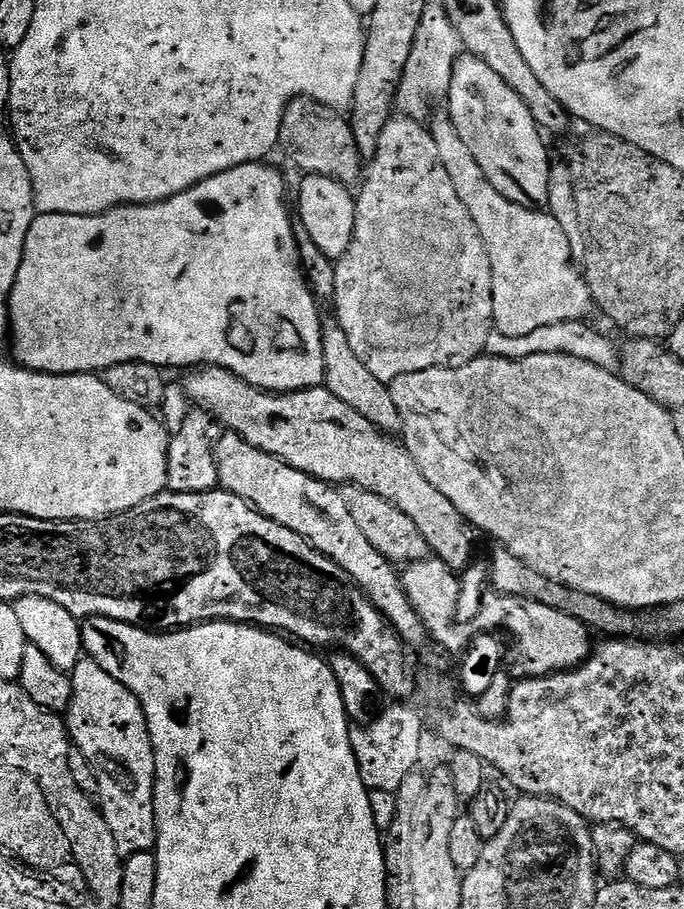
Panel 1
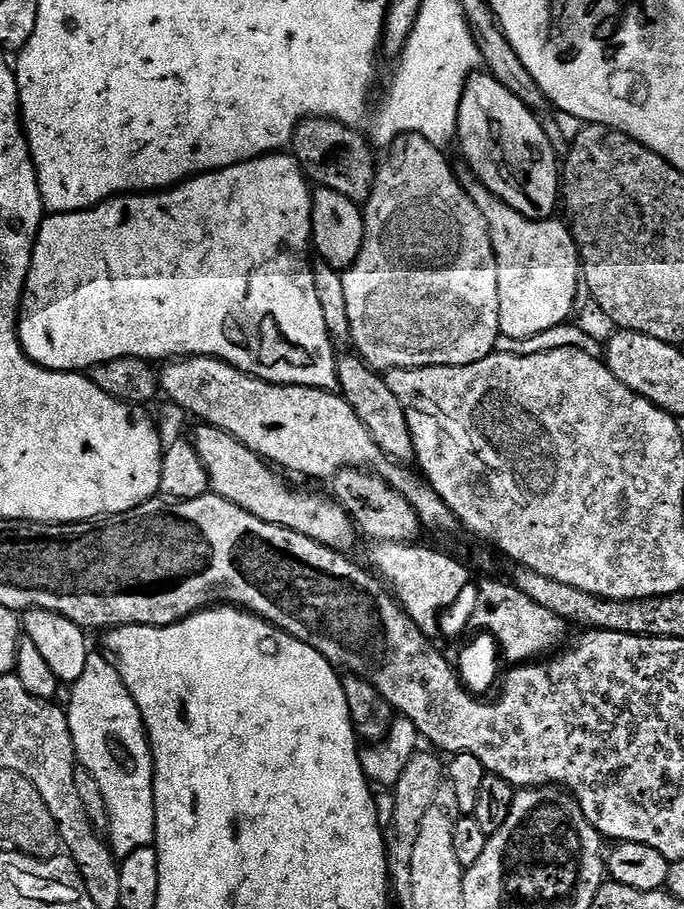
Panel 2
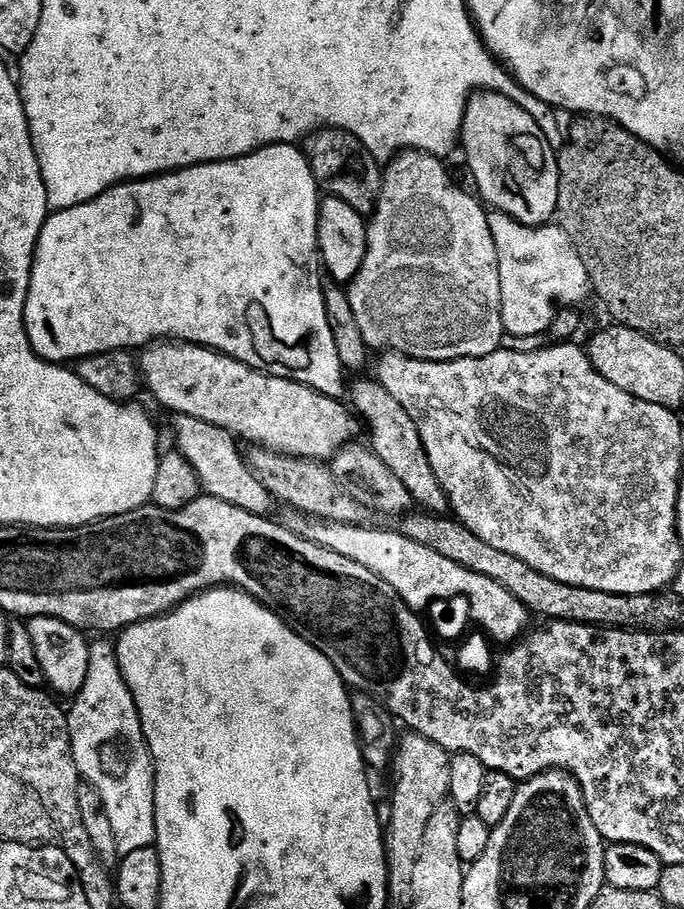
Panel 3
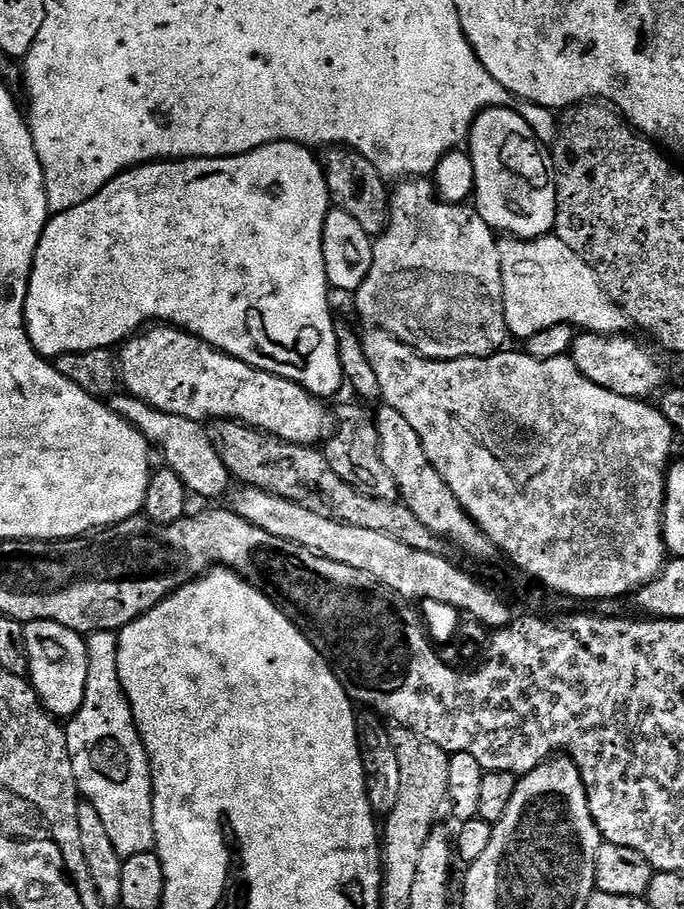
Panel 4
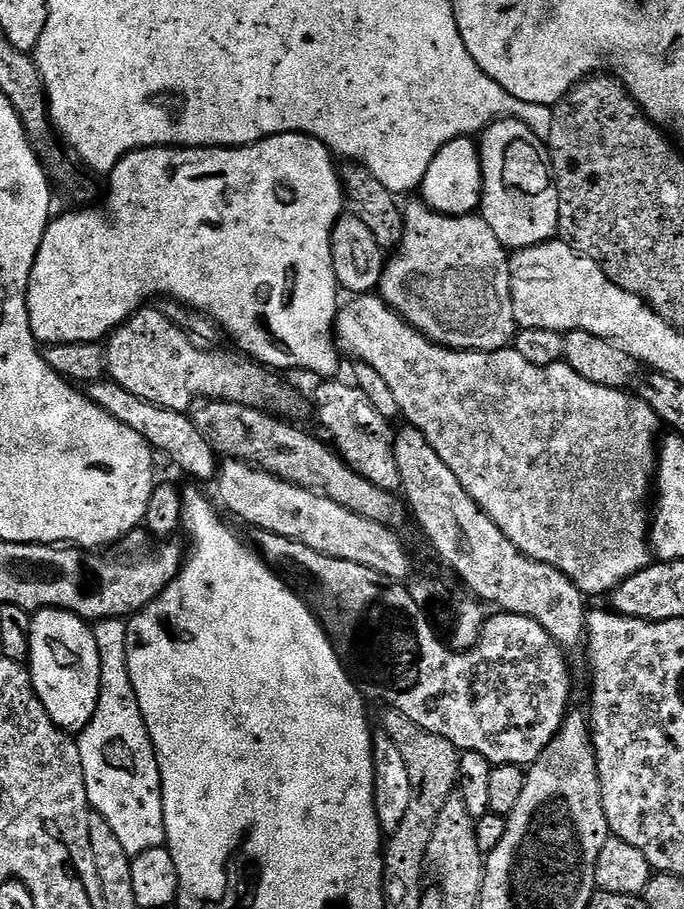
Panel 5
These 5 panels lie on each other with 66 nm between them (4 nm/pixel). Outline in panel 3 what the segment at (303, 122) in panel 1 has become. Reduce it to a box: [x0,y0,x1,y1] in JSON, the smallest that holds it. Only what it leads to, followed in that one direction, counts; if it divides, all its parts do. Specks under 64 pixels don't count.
[304,129,382,217]

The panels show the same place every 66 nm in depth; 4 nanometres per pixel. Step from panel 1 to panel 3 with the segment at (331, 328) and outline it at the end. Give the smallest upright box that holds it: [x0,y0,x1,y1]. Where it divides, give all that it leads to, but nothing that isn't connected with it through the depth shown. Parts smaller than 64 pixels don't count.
[350,378,450,514]

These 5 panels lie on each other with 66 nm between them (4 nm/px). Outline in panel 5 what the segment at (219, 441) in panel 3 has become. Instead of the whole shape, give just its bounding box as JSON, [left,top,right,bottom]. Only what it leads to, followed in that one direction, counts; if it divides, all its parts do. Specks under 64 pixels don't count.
[86,378,218,481]

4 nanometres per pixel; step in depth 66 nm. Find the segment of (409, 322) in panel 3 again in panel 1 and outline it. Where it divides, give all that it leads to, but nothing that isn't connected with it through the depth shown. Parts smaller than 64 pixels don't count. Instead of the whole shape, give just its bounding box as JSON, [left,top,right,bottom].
[334,114,494,385]

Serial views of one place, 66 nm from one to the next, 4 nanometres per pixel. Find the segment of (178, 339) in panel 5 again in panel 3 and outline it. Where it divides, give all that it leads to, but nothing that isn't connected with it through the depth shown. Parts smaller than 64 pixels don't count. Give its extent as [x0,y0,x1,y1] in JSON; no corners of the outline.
[138,342,358,462]

